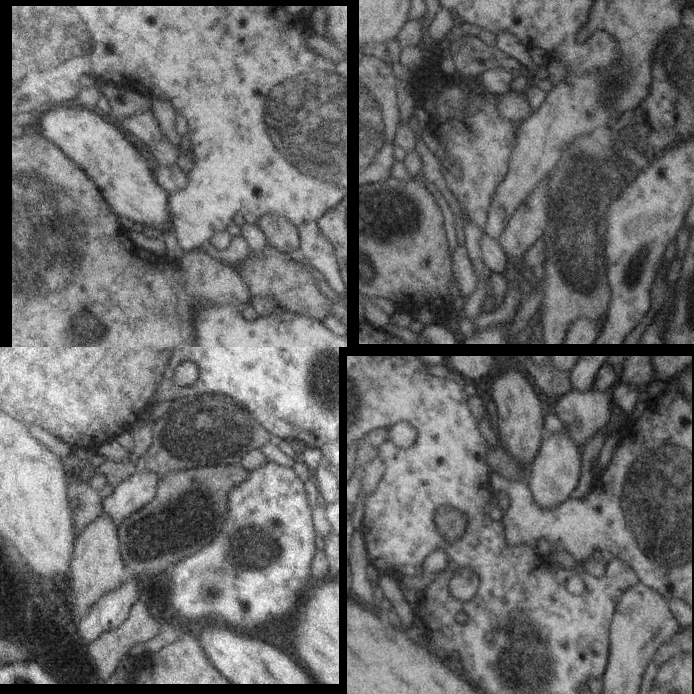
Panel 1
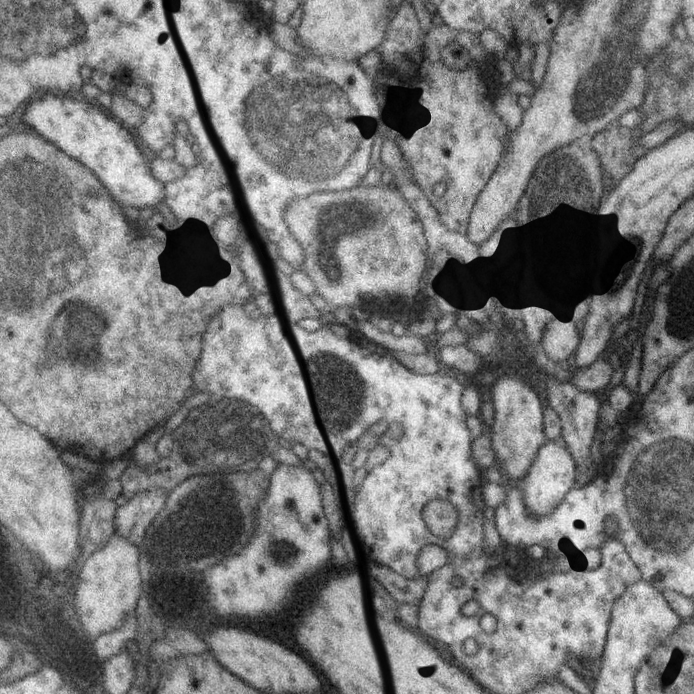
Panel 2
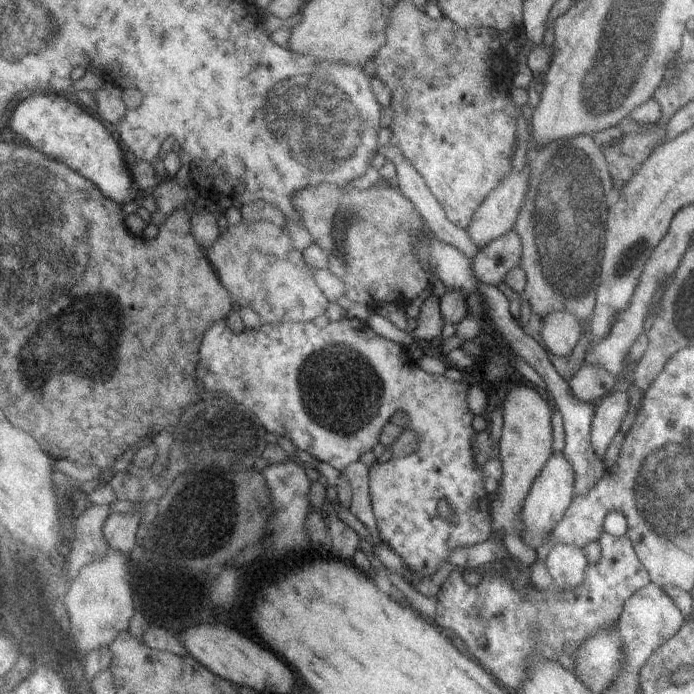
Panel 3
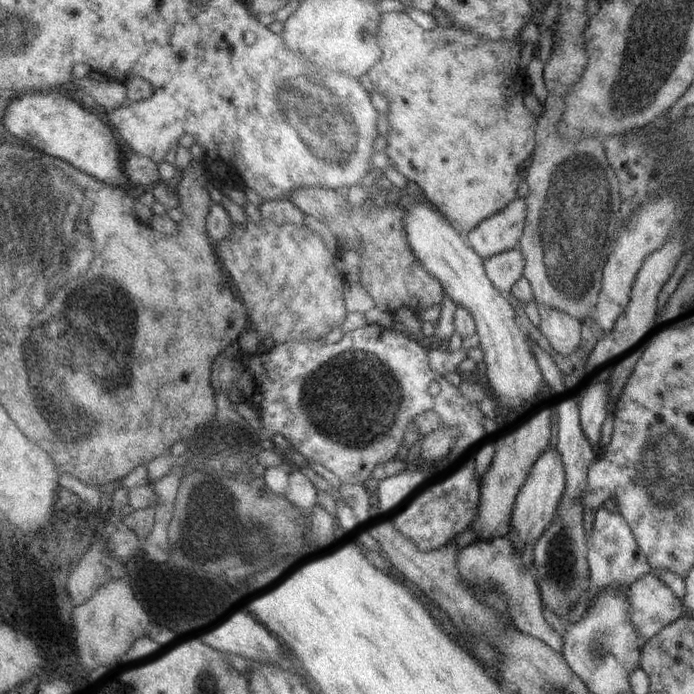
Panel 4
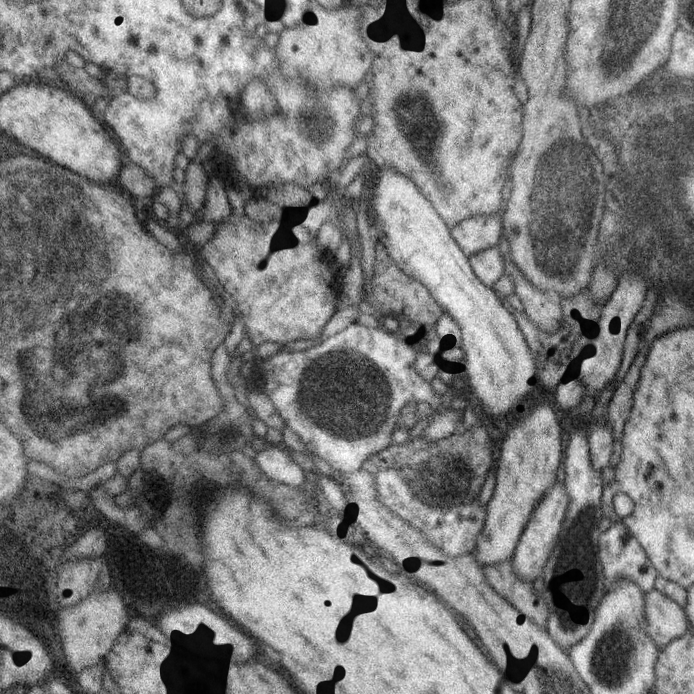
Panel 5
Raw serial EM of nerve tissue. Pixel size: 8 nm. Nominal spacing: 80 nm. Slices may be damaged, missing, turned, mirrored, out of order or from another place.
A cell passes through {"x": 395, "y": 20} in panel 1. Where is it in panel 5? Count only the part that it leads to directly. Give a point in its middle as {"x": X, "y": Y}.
{"x": 332, "y": 50}

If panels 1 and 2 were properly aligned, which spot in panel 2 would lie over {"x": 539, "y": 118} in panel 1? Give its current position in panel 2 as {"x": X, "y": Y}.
{"x": 523, "y": 123}

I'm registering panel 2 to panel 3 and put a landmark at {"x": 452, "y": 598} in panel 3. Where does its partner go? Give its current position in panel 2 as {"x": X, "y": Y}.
{"x": 440, "y": 602}

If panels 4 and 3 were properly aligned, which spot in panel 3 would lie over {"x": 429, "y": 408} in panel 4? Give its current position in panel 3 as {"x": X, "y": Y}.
{"x": 412, "y": 401}

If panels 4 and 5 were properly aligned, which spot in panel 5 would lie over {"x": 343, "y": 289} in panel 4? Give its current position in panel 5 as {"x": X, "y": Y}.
{"x": 326, "y": 291}

